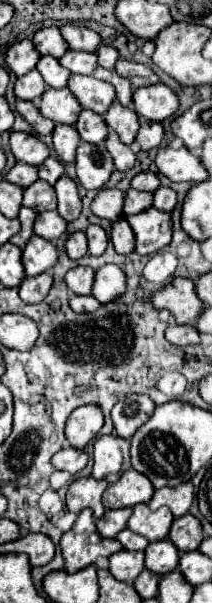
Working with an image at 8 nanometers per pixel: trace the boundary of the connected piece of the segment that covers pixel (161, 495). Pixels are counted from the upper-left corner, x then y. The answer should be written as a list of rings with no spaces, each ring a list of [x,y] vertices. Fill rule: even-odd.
[[[183,482],[175,488],[159,488],[155,490],[151,502],[149,502],[149,508],[151,510],[157,510],[161,506],[167,506],[175,518],[179,516],[185,516],[189,512],[189,506],[193,502],[193,484],[191,482]]]

